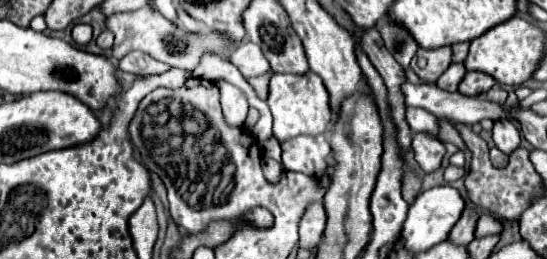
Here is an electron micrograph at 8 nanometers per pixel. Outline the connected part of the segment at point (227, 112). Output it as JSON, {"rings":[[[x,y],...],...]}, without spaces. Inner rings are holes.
{"rings":[[[216,81],[216,85],[220,87],[224,117],[228,119],[228,123],[232,123],[236,127],[242,127],[244,121],[246,121],[246,115],[248,115],[248,107],[250,107],[246,95],[238,87],[234,87],[226,81]]]}

